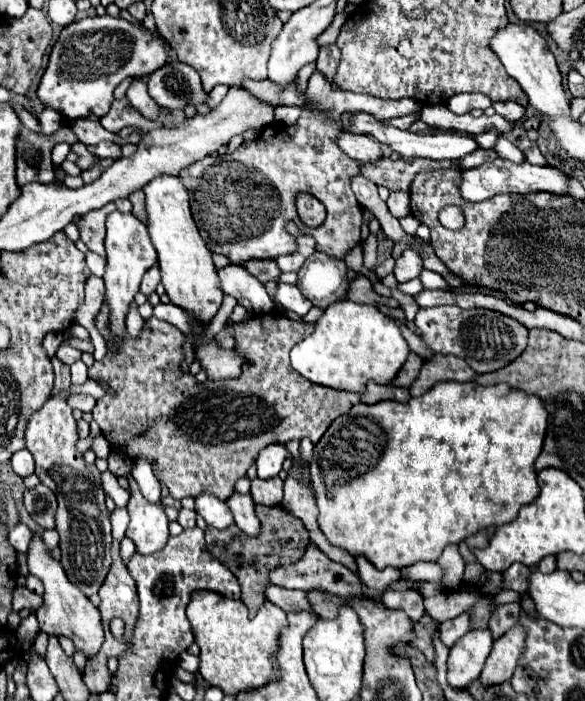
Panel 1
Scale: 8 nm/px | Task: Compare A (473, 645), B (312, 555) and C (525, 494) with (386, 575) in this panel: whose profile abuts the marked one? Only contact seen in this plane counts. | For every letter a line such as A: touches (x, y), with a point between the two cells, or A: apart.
A: apart
B: touches (361, 583)
C: touches (374, 565)

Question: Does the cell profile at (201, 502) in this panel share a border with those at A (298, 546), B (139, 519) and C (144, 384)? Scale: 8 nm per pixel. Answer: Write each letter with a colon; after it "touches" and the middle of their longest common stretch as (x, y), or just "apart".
A: touches (218, 528)
B: apart
C: touches (212, 495)

